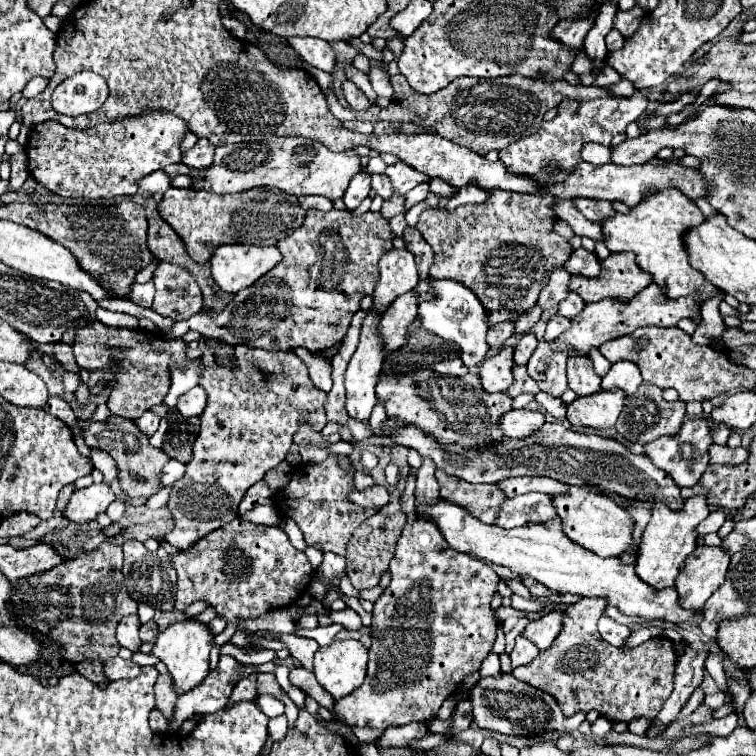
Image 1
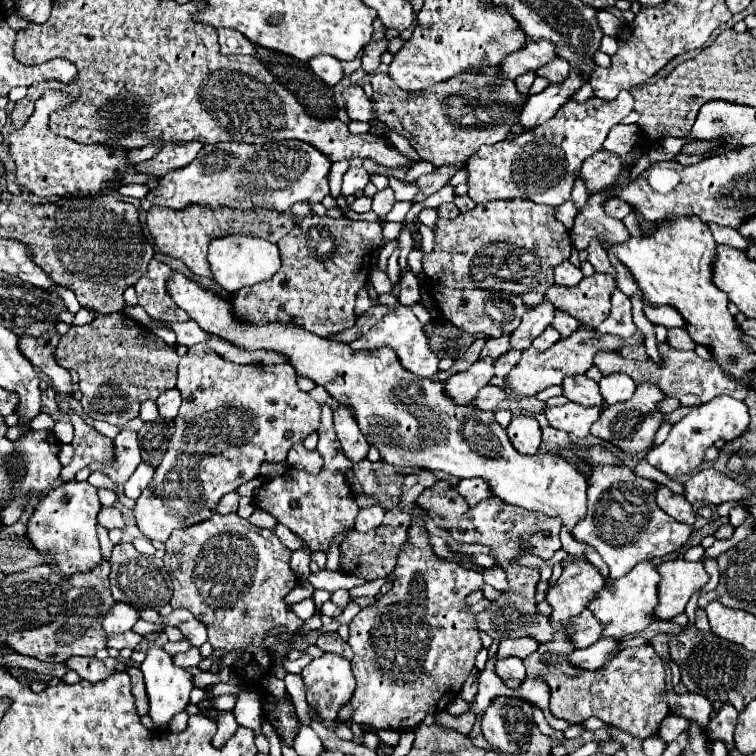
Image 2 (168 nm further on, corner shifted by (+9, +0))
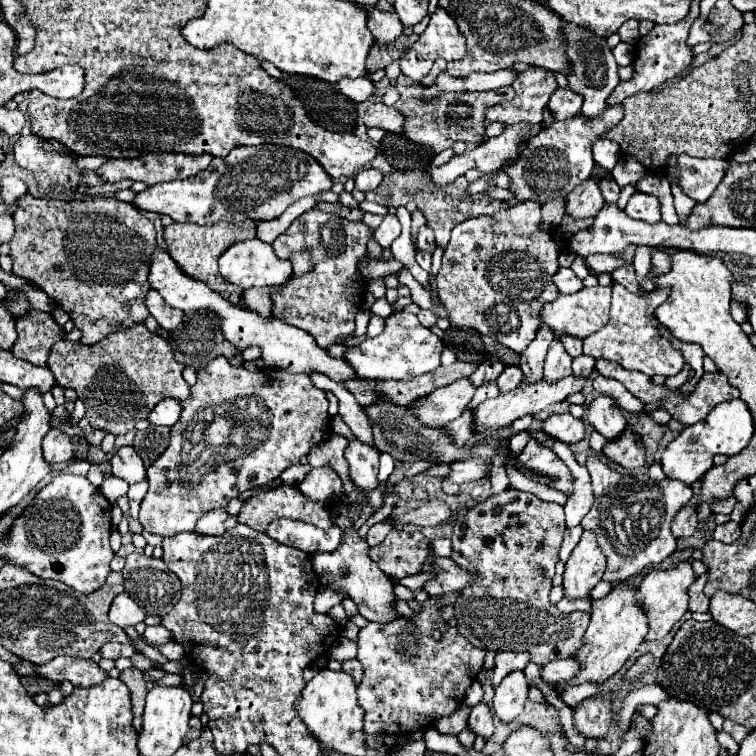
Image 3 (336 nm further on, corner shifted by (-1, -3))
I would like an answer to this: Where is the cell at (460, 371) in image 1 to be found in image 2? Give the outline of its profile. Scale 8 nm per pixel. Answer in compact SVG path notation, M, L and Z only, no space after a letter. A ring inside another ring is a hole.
M401 308L401 310L395 310L395 312L389 312L381 322L377 322L367 334L363 334L361 338L357 338L355 342L351 342L351 348L365 348L365 350L373 350L377 346L391 346L401 364L417 374L417 376L423 376L423 378L433 378L437 376L439 372L439 358L427 348L427 336L423 334L423 324L415 318L415 314L407 308Z

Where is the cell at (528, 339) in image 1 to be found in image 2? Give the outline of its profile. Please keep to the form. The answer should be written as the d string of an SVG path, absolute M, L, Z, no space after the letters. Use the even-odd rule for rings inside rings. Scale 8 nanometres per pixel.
M509 350L505 352L497 362L495 362L495 376L507 376L509 370L521 360L521 352L519 350Z

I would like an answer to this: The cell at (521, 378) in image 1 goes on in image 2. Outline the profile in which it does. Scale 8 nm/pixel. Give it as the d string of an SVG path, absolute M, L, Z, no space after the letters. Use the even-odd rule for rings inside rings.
M489 384L475 396L475 404L477 404L477 408L483 408L483 410L495 410L505 396L507 396L507 392L503 386Z

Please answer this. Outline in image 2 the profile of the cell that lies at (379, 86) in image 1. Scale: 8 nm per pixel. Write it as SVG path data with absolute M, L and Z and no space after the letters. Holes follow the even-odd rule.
M385 40L367 44L365 50L363 50L363 56L361 56L361 62L363 62L361 68L363 68L367 74L375 72L375 70L379 68L379 64L381 64L381 62L379 62L379 56L381 56L385 50L387 50L387 42L385 42Z

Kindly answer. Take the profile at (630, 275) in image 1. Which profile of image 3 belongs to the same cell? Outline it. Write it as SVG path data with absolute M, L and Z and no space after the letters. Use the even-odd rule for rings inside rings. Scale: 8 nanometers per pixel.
M583 287L577 293L571 295L559 295L553 303L543 305L543 311L539 313L541 317L541 327L549 327L555 337L563 337L563 335L571 335L571 337L579 337L585 339L587 335L599 331L599 327L603 327L603 323L607 323L607 311L611 305L611 287Z

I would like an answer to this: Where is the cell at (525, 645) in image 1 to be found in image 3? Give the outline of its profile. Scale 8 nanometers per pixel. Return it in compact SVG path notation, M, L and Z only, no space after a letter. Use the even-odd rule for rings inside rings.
M513 671L511 675L507 675L501 685L495 689L495 697L493 697L493 713L499 721L503 723L511 723L515 721L521 711L523 705L527 701L527 679L523 671Z

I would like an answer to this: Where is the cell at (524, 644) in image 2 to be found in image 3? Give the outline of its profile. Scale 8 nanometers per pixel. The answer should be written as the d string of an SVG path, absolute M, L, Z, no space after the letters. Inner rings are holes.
M513 651L497 653L495 655L493 675L491 675L491 685L497 687L505 675L509 675L511 671L523 671L527 663L529 663L529 655L527 653L513 653Z

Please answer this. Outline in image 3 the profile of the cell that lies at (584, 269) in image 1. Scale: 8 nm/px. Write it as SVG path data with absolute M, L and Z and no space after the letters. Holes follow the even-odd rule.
M561 267L555 273L553 283L557 285L559 293L577 293L579 289L583 289L583 281L571 269L565 269L565 267Z

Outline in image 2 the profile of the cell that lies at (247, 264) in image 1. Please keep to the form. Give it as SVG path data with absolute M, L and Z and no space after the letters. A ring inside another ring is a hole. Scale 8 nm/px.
M227 236L227 238L211 240L207 260L213 272L213 280L229 294L245 286L253 286L257 282L269 280L281 268L281 256L277 244L253 236Z

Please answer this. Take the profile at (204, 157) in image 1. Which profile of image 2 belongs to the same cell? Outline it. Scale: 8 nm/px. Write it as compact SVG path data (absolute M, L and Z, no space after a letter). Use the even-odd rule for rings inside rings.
M167 142L163 146L163 150L155 158L145 160L141 164L135 164L135 168L139 172L145 172L145 174L163 176L163 174L167 174L171 170L183 168L189 162L193 162L193 158L199 154L201 148L203 148L203 144L199 144L199 142L185 142L185 144Z

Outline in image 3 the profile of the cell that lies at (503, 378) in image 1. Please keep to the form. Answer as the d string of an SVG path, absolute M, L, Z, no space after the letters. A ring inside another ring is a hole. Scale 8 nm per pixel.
M461 379L447 387L439 387L429 395L419 397L411 407L411 413L425 427L431 427L431 429L443 427L445 423L449 423L451 419L457 419L463 413L473 393L475 393L475 387L471 387L467 379Z

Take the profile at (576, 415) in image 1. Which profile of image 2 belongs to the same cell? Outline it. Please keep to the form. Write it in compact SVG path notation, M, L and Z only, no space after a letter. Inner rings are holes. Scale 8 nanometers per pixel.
M567 402L563 406L553 406L545 410L545 416L553 428L565 430L577 438L585 438L591 426L601 418L603 406L581 406L577 402Z

